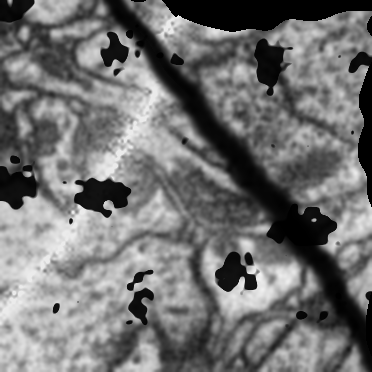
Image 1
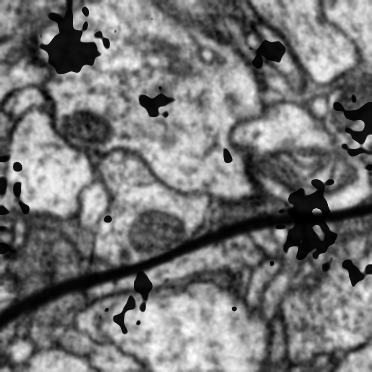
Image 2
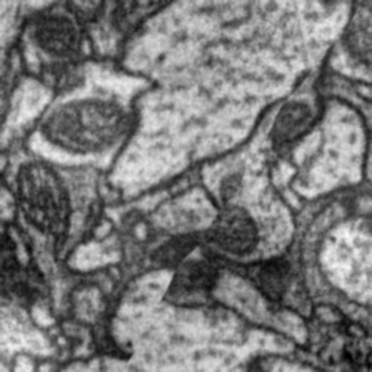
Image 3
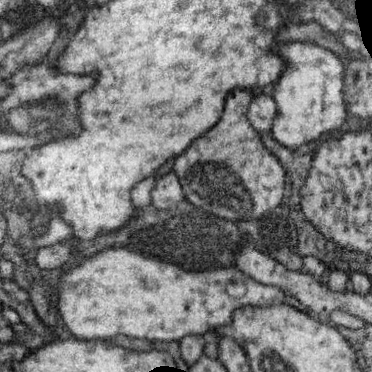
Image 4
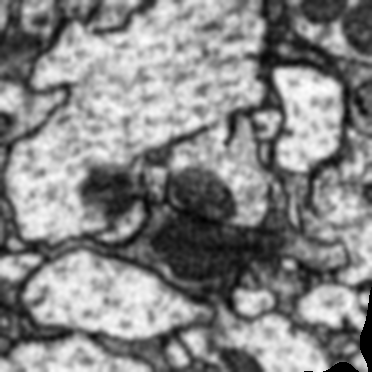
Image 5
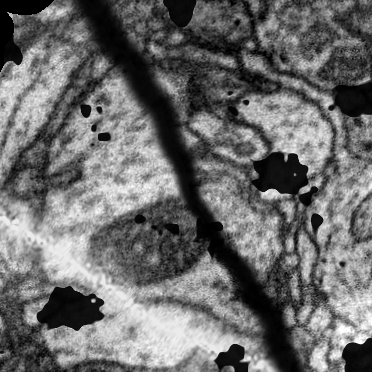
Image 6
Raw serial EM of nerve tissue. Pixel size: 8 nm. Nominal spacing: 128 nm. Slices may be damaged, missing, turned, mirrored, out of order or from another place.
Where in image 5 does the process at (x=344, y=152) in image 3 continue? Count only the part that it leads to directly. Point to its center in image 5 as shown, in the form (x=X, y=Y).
(x=313, y=100)

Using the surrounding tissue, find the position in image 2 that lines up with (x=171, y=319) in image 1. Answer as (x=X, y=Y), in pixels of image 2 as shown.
(x=194, y=98)

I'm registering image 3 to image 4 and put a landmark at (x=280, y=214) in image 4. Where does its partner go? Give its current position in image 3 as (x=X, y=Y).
(x=286, y=262)

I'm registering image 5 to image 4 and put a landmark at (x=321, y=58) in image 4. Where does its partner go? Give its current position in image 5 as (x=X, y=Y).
(x=335, y=86)

